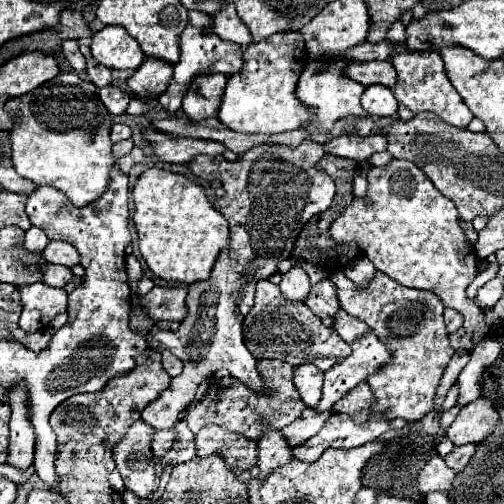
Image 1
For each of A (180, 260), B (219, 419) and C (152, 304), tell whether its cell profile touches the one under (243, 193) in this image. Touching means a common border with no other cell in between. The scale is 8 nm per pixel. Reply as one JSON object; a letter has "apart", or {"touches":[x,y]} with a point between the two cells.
{"A":{"touches":[222,250]},"B":{"touches":[247,385]},"C":{"touches":[185,304]}}

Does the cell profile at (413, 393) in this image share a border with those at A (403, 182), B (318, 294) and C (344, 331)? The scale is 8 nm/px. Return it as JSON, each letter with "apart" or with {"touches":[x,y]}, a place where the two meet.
{"A":{"touches":[412,287]},"B":{"touches":[337,292]},"C":{"touches":[358,318]}}

